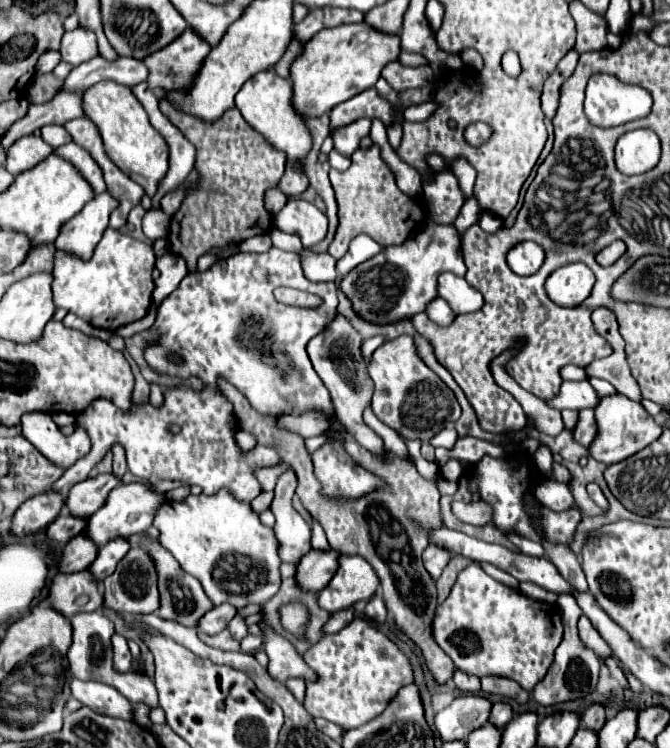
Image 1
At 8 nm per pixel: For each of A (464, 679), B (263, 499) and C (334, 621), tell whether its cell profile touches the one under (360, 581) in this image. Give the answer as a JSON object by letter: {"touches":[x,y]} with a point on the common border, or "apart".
{"A":"apart","B":"apart","C":{"touches":[343,608]}}

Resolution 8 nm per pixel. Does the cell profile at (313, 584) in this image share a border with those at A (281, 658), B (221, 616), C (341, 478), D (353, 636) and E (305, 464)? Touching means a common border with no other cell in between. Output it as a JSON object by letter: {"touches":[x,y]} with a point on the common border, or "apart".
{"A":"apart","B":"apart","C":"apart","D":"apart","E":{"touches":[336,549]}}

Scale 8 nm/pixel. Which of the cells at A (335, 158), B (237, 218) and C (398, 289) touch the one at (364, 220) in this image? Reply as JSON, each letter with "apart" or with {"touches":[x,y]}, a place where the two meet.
{"A":{"touches":[347,167]},"B":"apart","C":{"touches":[407,236]}}

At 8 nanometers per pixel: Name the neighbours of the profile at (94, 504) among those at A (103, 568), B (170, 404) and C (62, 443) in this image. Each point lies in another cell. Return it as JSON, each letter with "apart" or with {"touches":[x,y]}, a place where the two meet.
{"A":"apart","B":{"touches":[75,484]},"C":"apart"}

